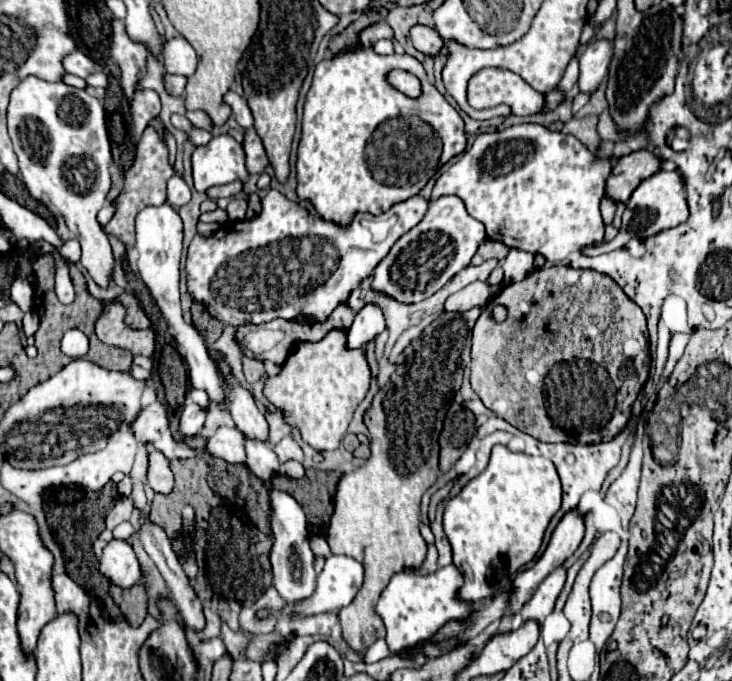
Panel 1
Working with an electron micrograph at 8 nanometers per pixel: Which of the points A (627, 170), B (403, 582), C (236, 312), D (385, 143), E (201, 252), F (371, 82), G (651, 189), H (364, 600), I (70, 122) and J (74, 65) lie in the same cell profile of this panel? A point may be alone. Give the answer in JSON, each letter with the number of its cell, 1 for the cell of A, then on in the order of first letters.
{"A":1,"B":2,"C":3,"D":4,"E":3,"F":4,"G":5,"H":6,"I":7,"J":8}

